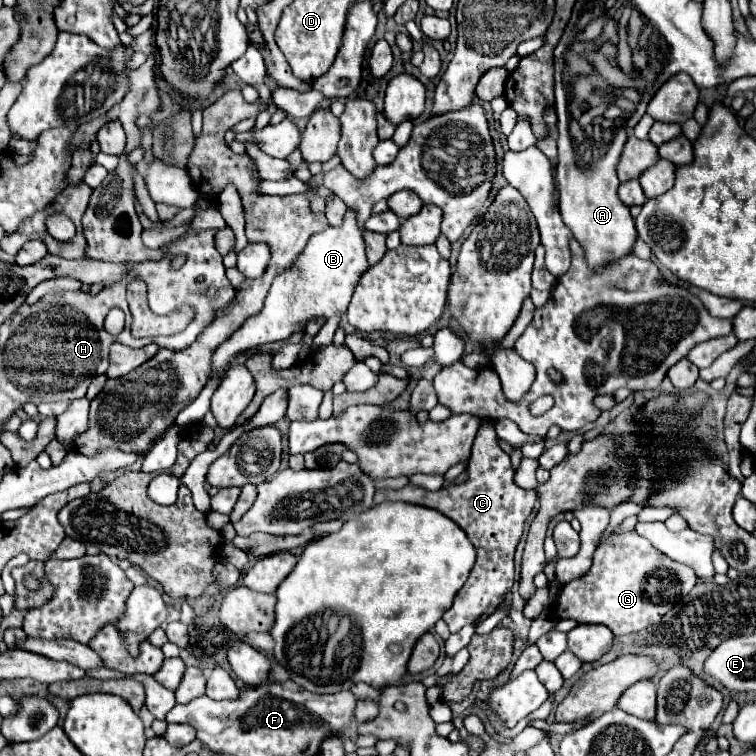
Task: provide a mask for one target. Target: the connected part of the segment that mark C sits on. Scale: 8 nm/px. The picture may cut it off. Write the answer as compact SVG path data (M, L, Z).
M483 423L479 427L467 473L469 473L469 479L465 483L447 485L435 493L415 485L407 485L399 491L383 489L375 493L375 503L405 501L405 503L437 509L439 513L453 519L467 533L469 541L475 545L477 561L475 561L475 567L471 569L467 585L459 589L451 609L443 613L443 619L449 625L451 633L457 633L461 627L469 623L481 623L483 619L487 619L497 609L503 595L513 587L515 547L523 535L523 523L531 515L535 499L537 499L537 491L521 489L515 485L513 481L515 469L511 467L509 455L499 447L499 439L497 439L493 423Z

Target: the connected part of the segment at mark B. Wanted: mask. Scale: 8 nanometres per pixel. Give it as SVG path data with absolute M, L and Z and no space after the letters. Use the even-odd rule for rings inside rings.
M347 209L341 227L327 227L325 231L313 235L295 265L275 277L263 311L249 317L241 325L241 329L231 335L231 339L219 345L213 355L213 375L219 373L227 365L227 361L239 351L249 351L267 343L285 341L295 331L303 329L309 319L343 315L347 311L353 289L367 265L369 263L365 257L357 211Z

